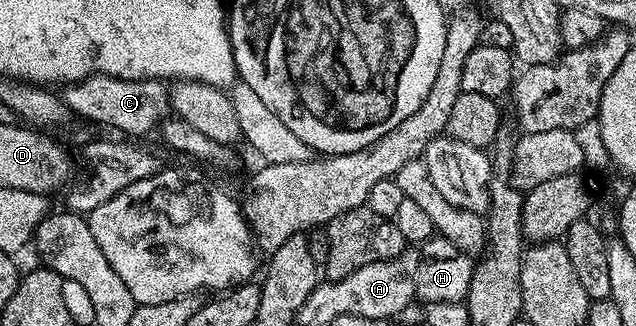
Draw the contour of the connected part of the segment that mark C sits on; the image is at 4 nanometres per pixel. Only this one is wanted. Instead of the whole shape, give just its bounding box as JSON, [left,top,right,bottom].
[62,75,170,137]

